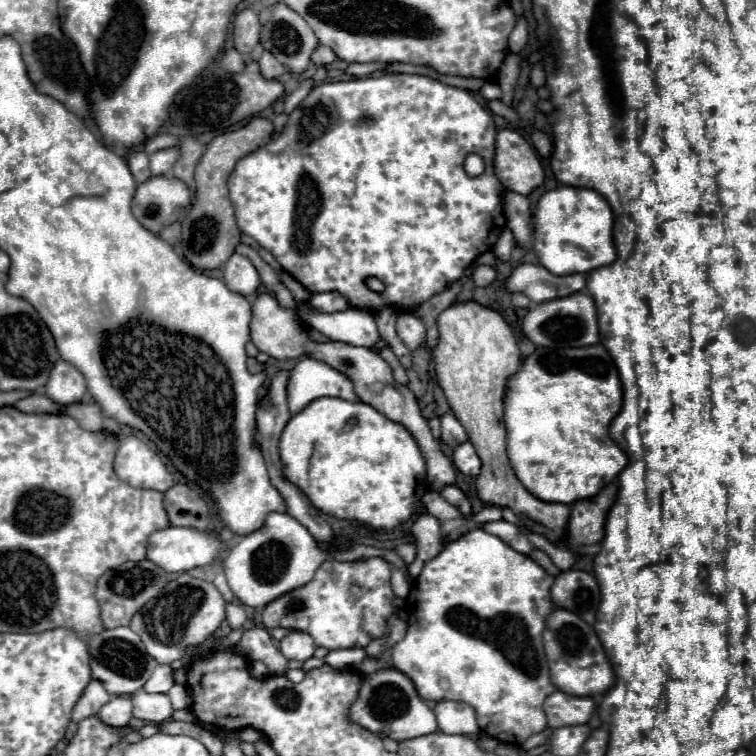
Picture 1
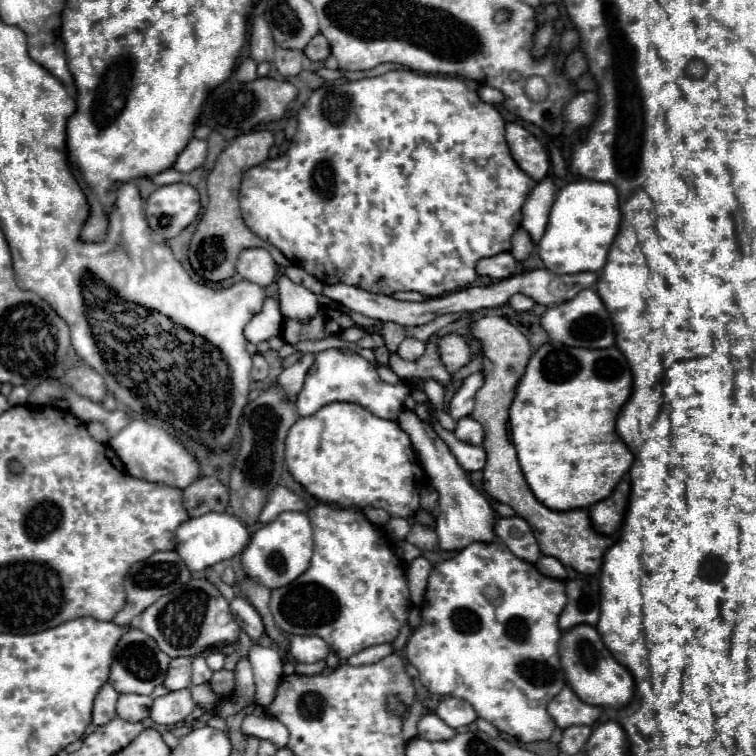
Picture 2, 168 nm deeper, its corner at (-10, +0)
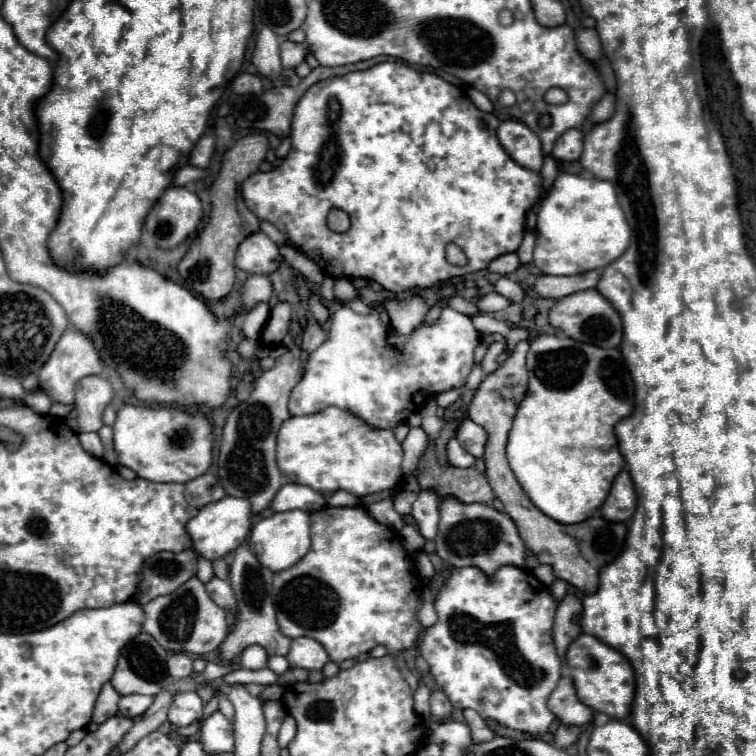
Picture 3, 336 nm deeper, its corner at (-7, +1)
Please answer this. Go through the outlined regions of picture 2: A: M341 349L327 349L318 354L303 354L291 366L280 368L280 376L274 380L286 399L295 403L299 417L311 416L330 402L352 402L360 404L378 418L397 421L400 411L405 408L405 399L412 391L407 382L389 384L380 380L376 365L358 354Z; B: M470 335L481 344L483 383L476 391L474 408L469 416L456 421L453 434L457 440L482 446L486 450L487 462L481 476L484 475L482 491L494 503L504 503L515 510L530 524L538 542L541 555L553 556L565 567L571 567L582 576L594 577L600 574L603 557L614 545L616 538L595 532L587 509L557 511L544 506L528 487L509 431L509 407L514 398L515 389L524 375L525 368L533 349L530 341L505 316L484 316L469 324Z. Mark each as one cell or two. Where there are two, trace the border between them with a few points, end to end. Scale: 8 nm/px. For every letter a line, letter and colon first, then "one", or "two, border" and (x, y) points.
A: two, border (315, 354), (305, 378), (295, 402)
B: two, border (469, 416), (473, 417), (483, 429), (481, 445)

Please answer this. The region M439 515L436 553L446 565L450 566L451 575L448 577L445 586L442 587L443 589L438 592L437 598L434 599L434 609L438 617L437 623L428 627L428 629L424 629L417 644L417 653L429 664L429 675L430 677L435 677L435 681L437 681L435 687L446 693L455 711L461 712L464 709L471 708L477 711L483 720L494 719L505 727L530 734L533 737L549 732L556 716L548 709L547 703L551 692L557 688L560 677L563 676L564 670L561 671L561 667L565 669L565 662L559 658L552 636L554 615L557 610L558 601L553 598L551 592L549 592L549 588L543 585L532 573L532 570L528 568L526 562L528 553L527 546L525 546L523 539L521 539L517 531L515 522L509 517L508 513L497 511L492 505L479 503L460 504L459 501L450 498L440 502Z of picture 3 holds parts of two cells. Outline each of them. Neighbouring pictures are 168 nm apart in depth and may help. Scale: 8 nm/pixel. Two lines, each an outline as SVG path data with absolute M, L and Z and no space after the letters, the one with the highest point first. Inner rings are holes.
M450 498L440 502L439 515L436 553L451 569L476 567L486 577L493 577L504 566L529 569L527 546L508 513L497 511L492 505L460 504Z
M504 566L500 567L493 577L486 577L476 567L465 567L452 568L450 569L450 574L445 586L442 587L443 589L438 592L437 598L434 599L434 609L438 617L437 623L428 627L428 629L424 629L416 649L417 653L429 664L429 675L430 677L435 677L435 681L437 681L435 687L446 693L449 701L451 701L451 705L453 705L453 708L457 712L471 708L477 711L483 720L494 719L505 727L530 734L533 737L549 732L556 716L548 709L547 703L551 692L557 688L560 677L563 676L564 670L561 671L561 667L565 669L565 662L559 658L552 636L554 615L557 610L558 601L553 598L549 588L537 579L530 569L525 570L519 569L519 567Z

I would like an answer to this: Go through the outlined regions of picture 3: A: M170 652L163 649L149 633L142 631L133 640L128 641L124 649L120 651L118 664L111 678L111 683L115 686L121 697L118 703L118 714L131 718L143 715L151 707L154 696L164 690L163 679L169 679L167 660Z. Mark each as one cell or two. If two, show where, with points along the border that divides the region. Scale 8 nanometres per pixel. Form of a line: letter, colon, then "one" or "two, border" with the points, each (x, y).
A: two, border (121, 696), (133, 693), (153, 696)

